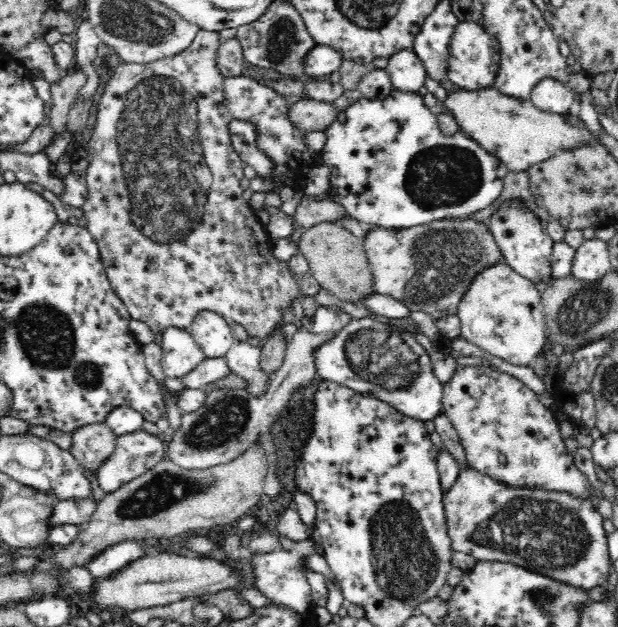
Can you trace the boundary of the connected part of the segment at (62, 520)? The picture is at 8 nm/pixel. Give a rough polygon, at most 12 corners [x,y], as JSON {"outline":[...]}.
{"outline":[[94,496],[61,500],[49,517],[51,527],[79,525],[96,510]]}

